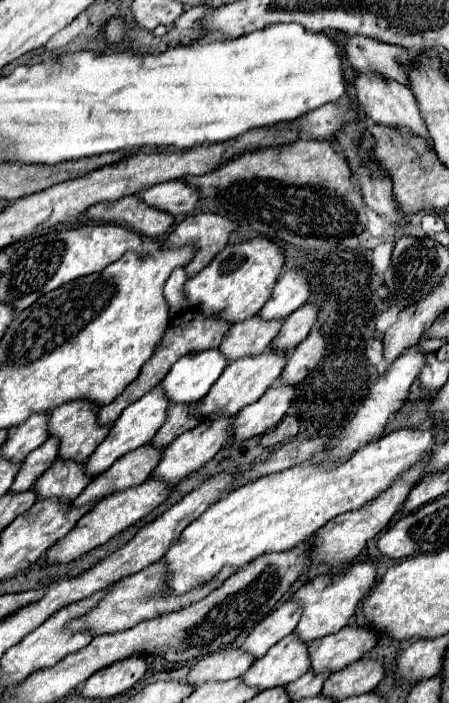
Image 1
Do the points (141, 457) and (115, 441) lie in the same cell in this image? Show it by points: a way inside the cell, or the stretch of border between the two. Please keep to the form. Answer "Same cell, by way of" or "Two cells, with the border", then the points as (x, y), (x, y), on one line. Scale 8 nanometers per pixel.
Two cells, with the border (95, 477), (103, 474), (122, 456), (128, 454), (128, 452), (133, 452), (136, 448), (151, 443)

